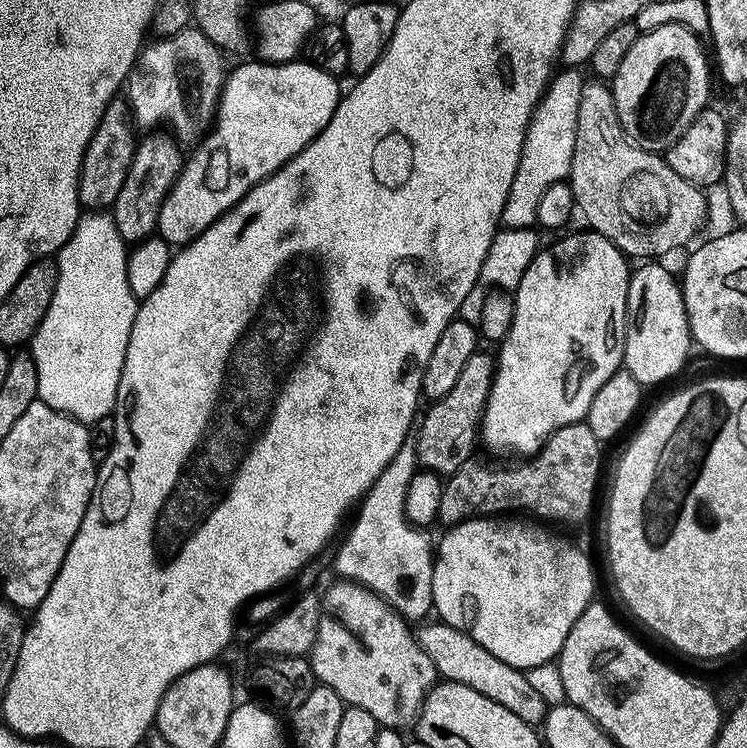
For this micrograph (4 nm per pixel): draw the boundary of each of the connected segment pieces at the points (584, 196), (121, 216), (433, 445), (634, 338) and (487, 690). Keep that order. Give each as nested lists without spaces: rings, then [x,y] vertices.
[[[596,78],[585,83],[581,101],[578,103],[577,137],[567,179],[570,181],[575,207],[588,223],[585,225],[591,231],[606,237],[628,258],[664,258],[660,256],[682,247],[683,244],[691,245],[697,239],[696,231],[703,226],[704,215],[708,212],[708,204],[704,201],[705,193],[697,185],[674,174],[674,170],[670,170],[667,159],[661,153],[647,152],[639,144],[633,144],[628,139],[628,133],[620,125],[616,113],[611,87]]]
[[[156,130],[145,136],[148,137],[145,140],[143,137],[137,143],[126,182],[122,182],[122,190],[118,190],[118,198],[110,209],[114,226],[118,226],[118,234],[128,246],[135,246],[156,232],[162,202],[166,202],[166,198],[172,193],[174,182],[179,178],[186,159],[185,153],[180,153],[182,148],[175,135]]]
[[[478,350],[469,358],[466,366],[462,366],[462,375],[458,377],[458,382],[454,382],[450,394],[427,405],[428,413],[425,414],[424,421],[422,416],[414,432],[416,462],[421,469],[437,472],[440,477],[447,478],[453,476],[462,462],[473,459],[472,447],[478,444],[480,420],[484,416],[495,372],[493,357],[488,357],[484,350]]]
[[[644,262],[640,269],[628,277],[628,325],[624,331],[623,367],[641,386],[660,384],[671,376],[676,376],[688,360],[688,351],[694,348],[692,331],[688,325],[688,315],[684,305],[684,289],[681,281],[676,280],[663,268],[660,262]]]
[[[443,622],[428,623],[419,625],[416,641],[420,643],[422,650],[426,650],[426,654],[430,654],[430,662],[434,662],[437,673],[444,680],[453,680],[462,686],[478,690],[478,694],[498,702],[498,706],[506,706],[506,710],[522,718],[522,722],[533,726],[543,725],[544,716],[550,706],[542,698],[542,694],[538,694],[538,690],[530,686],[527,675],[521,669],[512,668],[506,662],[502,662],[502,658],[494,658],[494,654],[490,654],[490,650],[474,642],[474,638],[470,638],[468,632]]]

